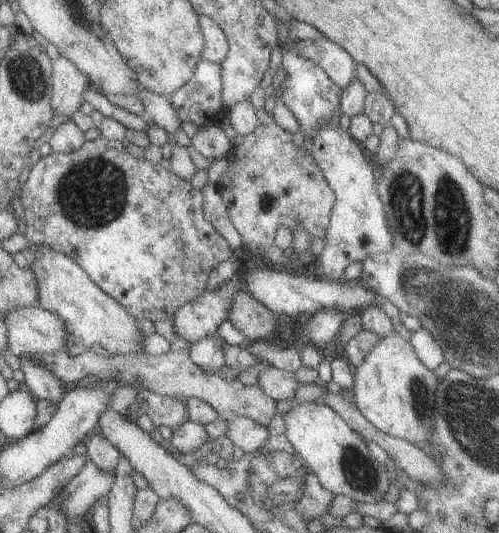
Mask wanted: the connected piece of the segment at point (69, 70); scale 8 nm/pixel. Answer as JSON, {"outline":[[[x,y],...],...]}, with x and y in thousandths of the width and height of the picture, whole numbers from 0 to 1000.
{"outline":[[[116,105],[104,113],[104,139],[100,139],[100,199],[112,214],[132,214],[136,221],[156,206],[168,191],[168,173],[180,165],[176,143],[168,143],[140,113]]]}

